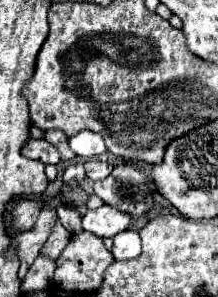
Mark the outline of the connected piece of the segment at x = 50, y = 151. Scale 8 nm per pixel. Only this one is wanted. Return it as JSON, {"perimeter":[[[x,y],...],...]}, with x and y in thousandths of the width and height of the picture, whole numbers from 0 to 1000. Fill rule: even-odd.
{"perimeter":[[[128,468],[119,488],[101,495],[101,522],[128,529],[128,535],[174,535],[202,556],[220,556],[220,549],[257,556],[257,549],[275,549],[266,508],[229,481],[211,481],[193,468]]]}

